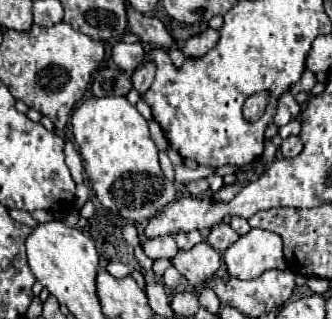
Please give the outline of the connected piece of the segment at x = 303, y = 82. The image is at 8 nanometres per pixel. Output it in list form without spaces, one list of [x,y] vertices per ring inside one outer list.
[[[306,69],[306,71],[302,73],[300,81],[298,81],[298,83],[294,83],[294,85],[290,87],[290,93],[292,93],[292,95],[296,95],[296,93],[300,93],[300,91],[306,91],[306,93],[308,93],[308,91],[314,87],[314,83],[316,83],[316,77],[314,77],[314,73]]]

